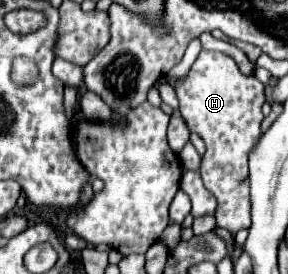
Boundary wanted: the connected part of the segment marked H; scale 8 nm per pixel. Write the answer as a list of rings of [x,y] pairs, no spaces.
[[[201,51],[189,73],[177,81],[167,83],[175,89],[179,111],[189,127],[205,141],[205,155],[201,163],[201,179],[217,199],[217,227],[231,233],[251,227],[251,201],[249,196],[249,153],[261,137],[261,107],[265,99],[265,85],[255,77],[243,75],[237,63],[217,51]]]

